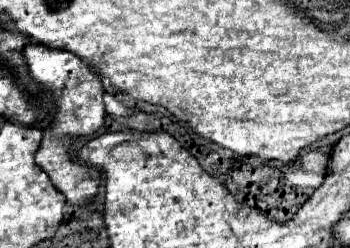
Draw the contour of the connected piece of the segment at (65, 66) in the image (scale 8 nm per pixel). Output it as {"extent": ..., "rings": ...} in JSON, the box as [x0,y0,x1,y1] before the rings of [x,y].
{"extent":[22,45,106,205],"rings":[[[24,45],[22,57],[28,65],[30,77],[46,89],[46,93],[52,97],[52,103],[56,107],[54,119],[48,125],[48,129],[44,129],[44,137],[36,151],[36,165],[50,175],[56,189],[64,193],[64,197],[70,203],[82,205],[96,195],[100,173],[98,169],[90,169],[86,165],[68,161],[70,159],[68,153],[74,137],[90,135],[98,131],[104,123],[106,109],[102,103],[102,93],[104,93],[102,81],[98,81],[98,77],[90,73],[90,68],[80,58],[67,51],[42,47],[42,45]]]}

